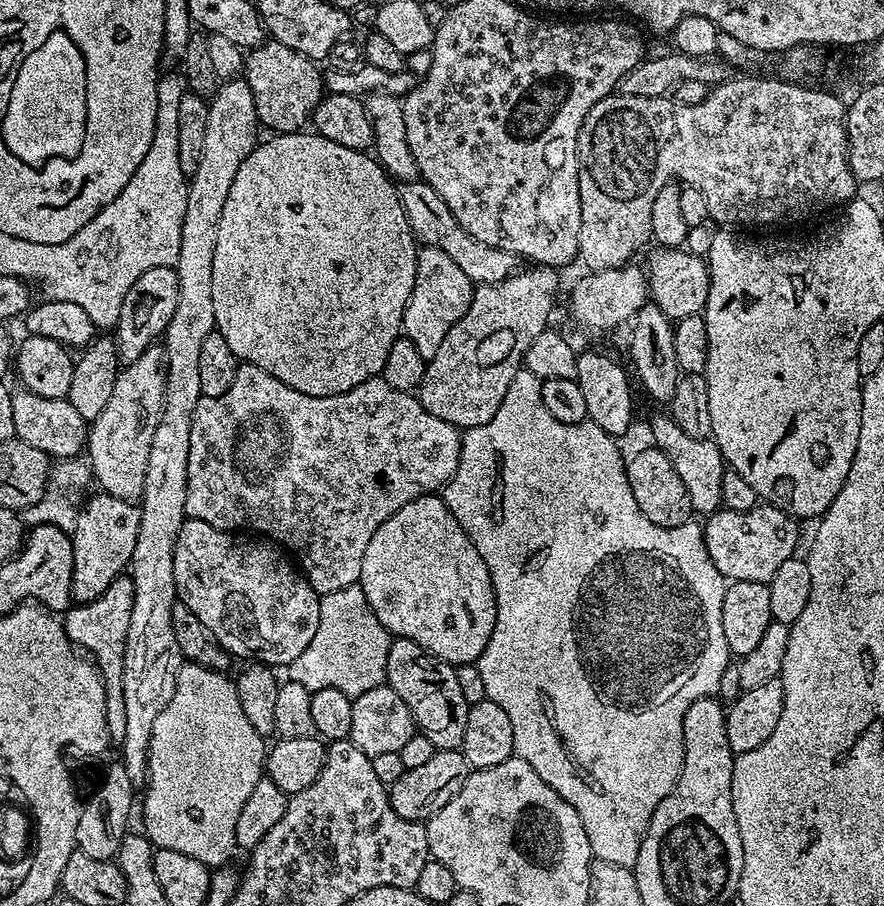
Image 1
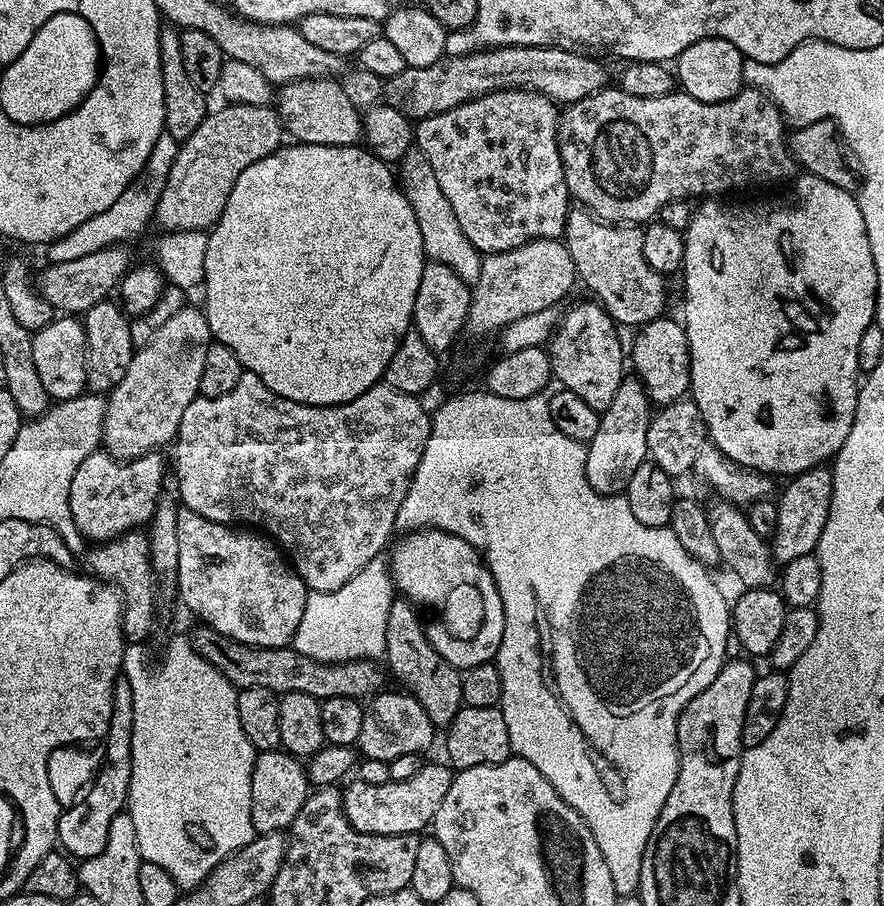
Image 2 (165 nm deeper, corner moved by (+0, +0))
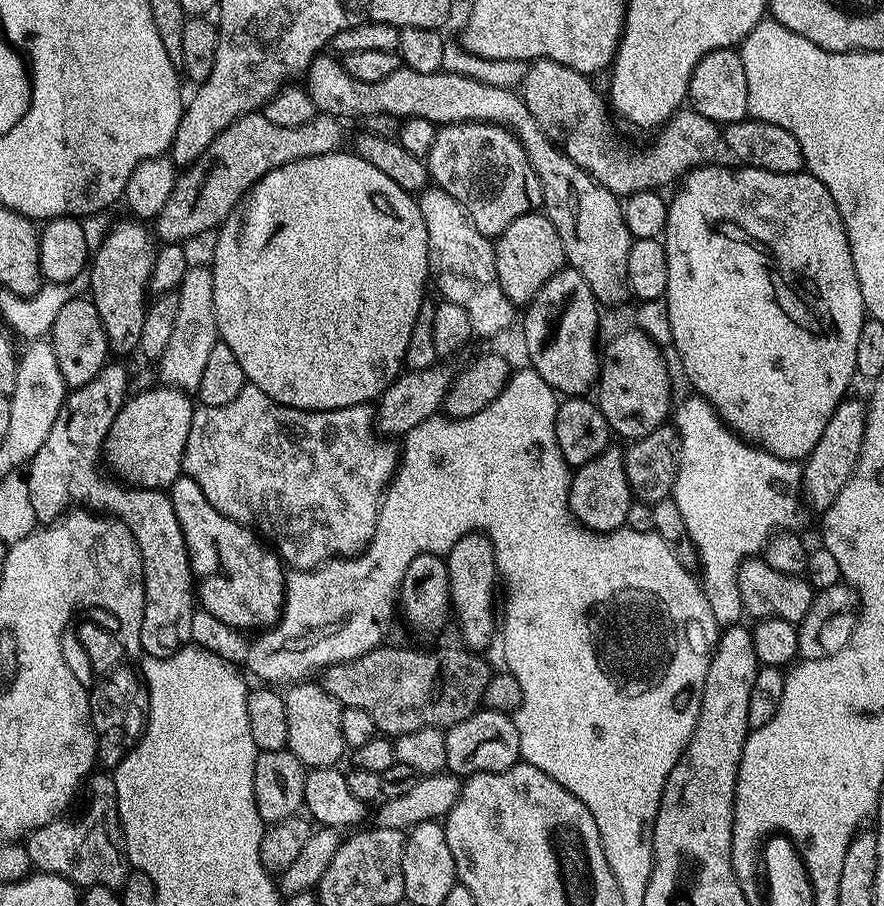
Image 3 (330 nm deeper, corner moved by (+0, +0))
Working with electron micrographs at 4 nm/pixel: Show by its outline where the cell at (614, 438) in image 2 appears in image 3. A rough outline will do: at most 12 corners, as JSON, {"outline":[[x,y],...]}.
{"outline":[[624,452],[573,471],[568,509],[591,532],[625,527],[633,503]]}

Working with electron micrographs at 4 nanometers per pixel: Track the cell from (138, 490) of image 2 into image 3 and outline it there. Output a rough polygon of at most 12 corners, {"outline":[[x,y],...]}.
{"outline":[[183,388],[129,395],[103,463],[133,488],[184,471],[194,400]]}

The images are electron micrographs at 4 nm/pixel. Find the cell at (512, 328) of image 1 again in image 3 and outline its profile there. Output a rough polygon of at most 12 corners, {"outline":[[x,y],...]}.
{"outline":[[543,211],[495,237],[498,282],[526,306],[565,267]]}

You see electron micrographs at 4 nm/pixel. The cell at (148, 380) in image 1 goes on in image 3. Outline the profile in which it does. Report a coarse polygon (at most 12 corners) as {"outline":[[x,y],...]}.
{"outline":[[211,267],[188,268],[158,380],[195,393],[218,342]]}

